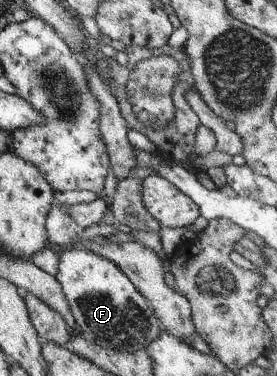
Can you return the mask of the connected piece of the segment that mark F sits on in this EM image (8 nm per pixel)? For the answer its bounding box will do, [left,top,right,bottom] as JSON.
[54,245,161,353]

